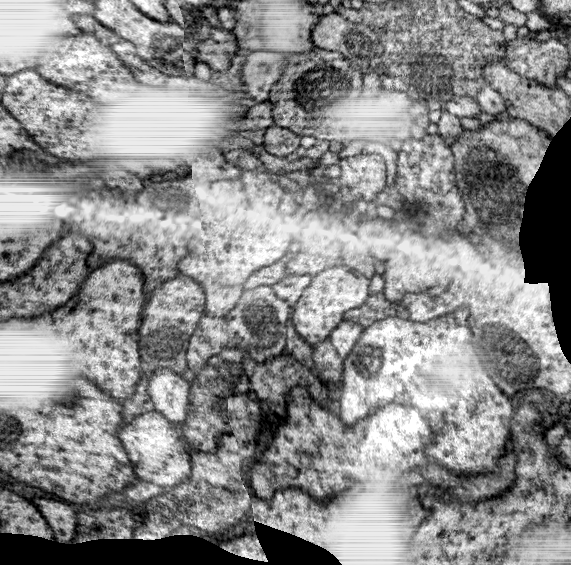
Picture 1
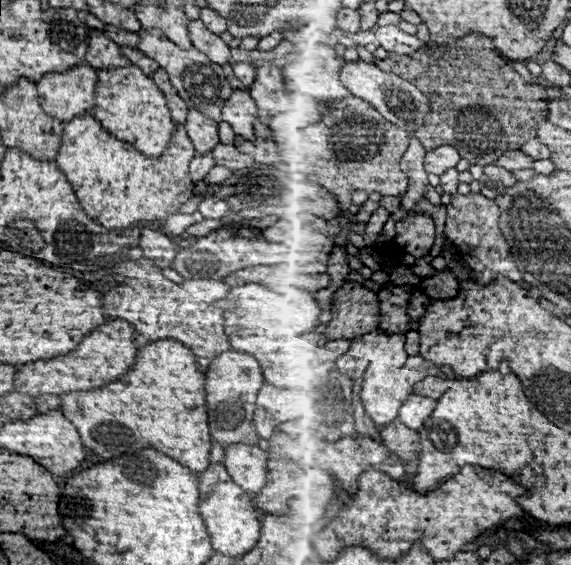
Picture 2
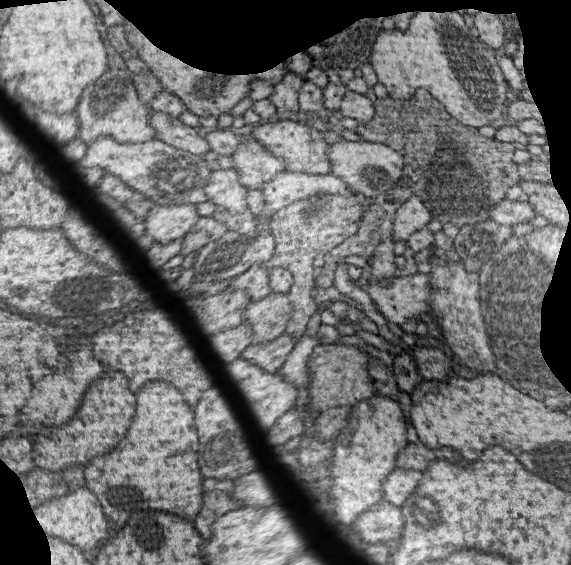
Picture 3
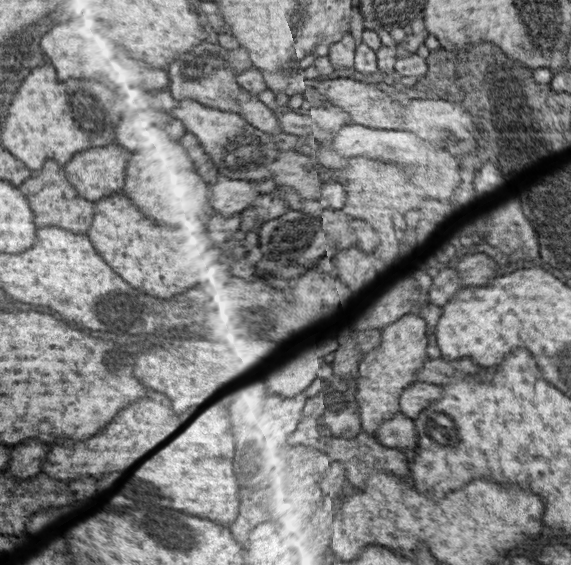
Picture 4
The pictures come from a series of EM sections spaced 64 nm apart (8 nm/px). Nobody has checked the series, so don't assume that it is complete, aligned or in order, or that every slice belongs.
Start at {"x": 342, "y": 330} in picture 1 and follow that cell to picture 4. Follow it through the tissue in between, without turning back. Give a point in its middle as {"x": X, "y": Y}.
{"x": 422, "y": 395}

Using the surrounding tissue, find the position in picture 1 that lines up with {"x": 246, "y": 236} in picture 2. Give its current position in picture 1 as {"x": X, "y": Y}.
{"x": 215, "y": 153}

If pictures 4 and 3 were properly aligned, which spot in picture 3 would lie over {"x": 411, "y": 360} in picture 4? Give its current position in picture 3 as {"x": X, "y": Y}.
{"x": 394, "y": 444}

